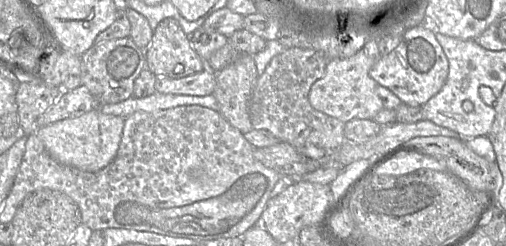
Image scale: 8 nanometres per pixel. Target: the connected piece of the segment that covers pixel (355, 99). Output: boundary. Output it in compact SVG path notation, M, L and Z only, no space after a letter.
M371 38L355 55L328 61L323 77L318 79L310 89L311 106L344 123L353 119L374 119L384 105L377 94L377 82L370 76L370 69L381 57L377 41Z

